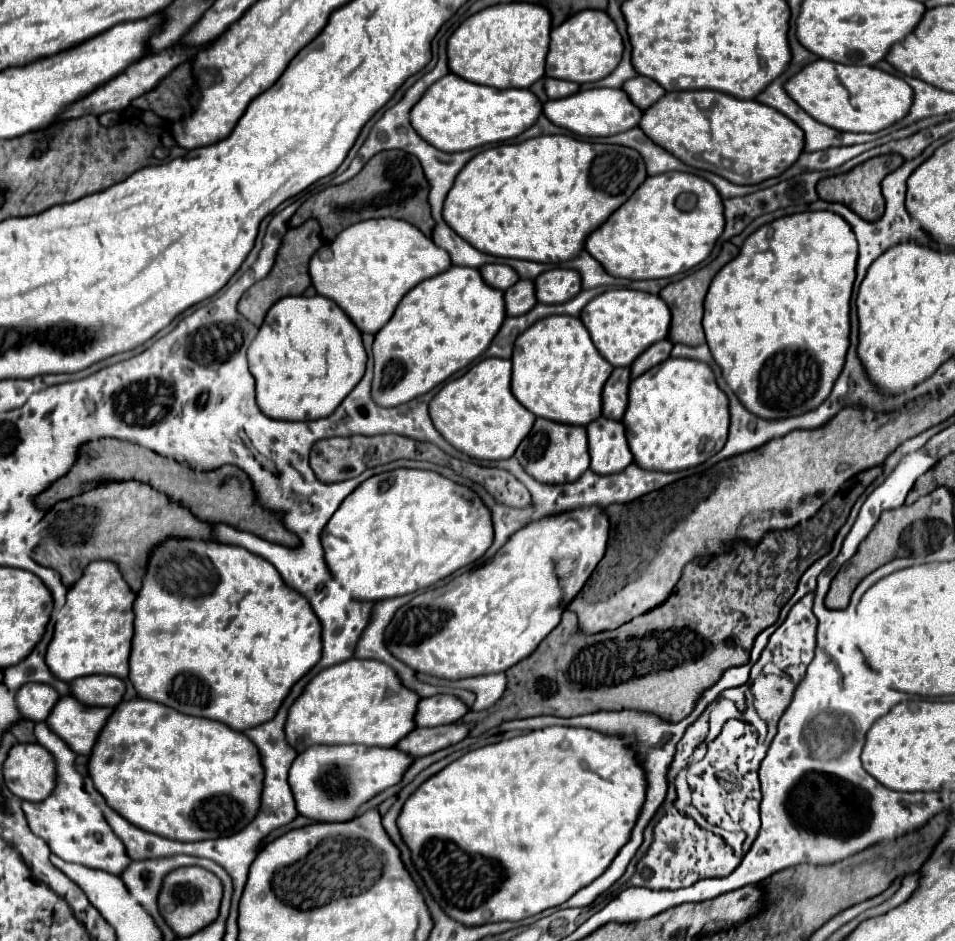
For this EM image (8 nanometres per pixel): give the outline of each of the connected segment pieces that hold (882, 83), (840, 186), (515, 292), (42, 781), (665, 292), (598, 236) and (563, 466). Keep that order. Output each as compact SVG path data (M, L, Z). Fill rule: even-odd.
M817 59L785 83L785 91L813 119L839 131L875 133L901 121L913 105L913 89L905 79L869 65L843 65Z
M901 155L873 157L873 159L857 165L849 173L841 173L841 175L835 175L835 177L821 179L817 183L817 195L823 201L833 201L833 203L847 205L853 213L857 213L865 221L877 221L883 215L883 209L885 209L885 201L883 201L883 195L881 195L881 181L891 171L895 171L897 167L901 167L901 163L903 163L903 157Z
M521 279L519 283L515 283L515 287L509 287L505 291L505 309L511 317L525 315L527 311L531 311L531 307L535 307L535 303L535 285L529 279Z
M17 743L3 763L3 777L19 799L43 801L55 787L55 761L39 743Z
M731 243L731 249L729 249L729 245L725 245L723 251L721 251L709 265L705 265L703 269L699 269L699 271L687 275L685 279L675 281L675 283L669 283L665 289L661 289L659 297L667 303L667 307L669 307L669 311L671 311L671 331L669 331L669 337L667 337L667 339L671 339L673 345L675 345L675 343L683 343L683 345L695 347L695 345L703 345L703 343L705 343L705 335L703 335L703 327L701 327L703 299L705 299L705 295L707 295L707 289L709 289L711 279L717 275L717 271L719 271L723 265L727 265L733 257L737 257L737 253L739 253L739 249L737 249L733 243Z
M663 173L655 177L647 177L643 187L639 187L619 211L615 211L607 223L603 223L599 229L593 231L593 235L587 237L585 249L605 267L605 271L613 277L625 277L625 279L661 279L661 277L673 277L677 273L685 273L693 267L697 267L701 261L705 261L719 235L723 233L723 199L713 183L707 179L693 175L693 173ZM681 193L695 193L697 195L697 207L691 211L681 211L677 207L677 197Z
M535 419L533 429L515 451L515 459L535 481L543 485L563 485L577 481L589 469L587 431L585 427L563 425L549 419Z

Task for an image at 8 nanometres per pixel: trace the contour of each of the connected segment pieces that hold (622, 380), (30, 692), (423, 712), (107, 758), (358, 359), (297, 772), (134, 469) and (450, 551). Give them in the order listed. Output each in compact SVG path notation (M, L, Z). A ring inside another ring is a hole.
M617 367L609 375L603 387L603 417L621 421L627 407L627 387L629 387L629 369Z
M27 683L17 691L17 709L23 719L45 721L53 705L57 703L59 693L45 683Z
M435 695L421 699L415 713L417 727L439 727L455 723L467 713L469 709L453 695Z
M129 699L113 709L89 755L89 777L107 805L143 831L175 841L203 841L241 831L259 809L263 767L257 747L221 721L183 715L149 699Z
M299 295L283 297L269 309L263 325L259 327L257 337L247 349L247 359L249 371L253 373L257 385L255 391L259 409L267 417L285 421L313 421L331 415L337 409L337 405L361 381L367 363L367 351L363 347L361 331L355 327L355 323L351 323L347 313L343 313L335 301L323 295Z
M315 745L299 753L289 771L289 783L295 795L297 811L317 821L349 821L361 803L379 791L397 785L411 761L413 757L407 757L399 749L395 751L395 747Z
M97 439L97 441L89 441L81 445L77 453L77 461L69 469L69 473L65 473L61 479L51 483L43 493L39 493L35 497L35 505L39 509L49 509L61 499L69 499L73 495L79 495L97 487L101 481L127 481L127 479L151 485L159 493L167 495L173 503L179 503L191 509L191 513L201 521L225 523L239 531L255 533L261 539L267 539L271 543L279 543L285 547L295 547L299 543L297 537L283 527L279 515L271 515L271 511L265 511L255 501L255 493L253 493L249 477L237 467L225 465L215 471L203 473L203 471L189 469L185 465L179 465L173 459L161 457L141 445L121 441L121 439Z
M395 469L363 481L335 511L323 529L323 553L333 579L359 601L383 601L425 589L457 569L479 559L493 543L491 513L467 487L439 473L421 469Z

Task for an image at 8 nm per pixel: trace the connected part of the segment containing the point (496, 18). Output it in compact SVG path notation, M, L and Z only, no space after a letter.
M501 3L487 7L455 29L447 43L451 73L497 89L527 89L545 75L551 13L537 3Z

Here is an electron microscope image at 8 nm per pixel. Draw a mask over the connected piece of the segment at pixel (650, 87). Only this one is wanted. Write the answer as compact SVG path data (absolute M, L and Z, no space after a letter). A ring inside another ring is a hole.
M633 77L629 81L623 83L623 91L629 95L629 99L639 107L639 109L649 109L653 103L657 103L667 91L663 87L659 87L659 83L655 83L653 79L647 77Z

